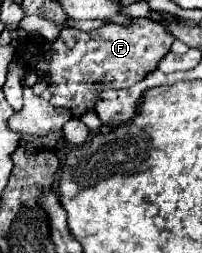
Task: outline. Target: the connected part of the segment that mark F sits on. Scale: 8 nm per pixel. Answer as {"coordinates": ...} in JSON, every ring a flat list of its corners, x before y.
{"coordinates":[[134,19,134,23,128,27,108,23,88,33,78,29,62,29,60,37,52,43,50,57,44,55,44,39,24,39,20,47,24,49,22,59,26,67,36,67,40,75,50,75,50,103,68,107,74,111,74,117,80,117,84,111,94,109,94,99,102,89,124,89,152,73,160,59,170,51,172,41,174,37,166,31,166,27,162,27,162,23,154,23,150,19]]}

